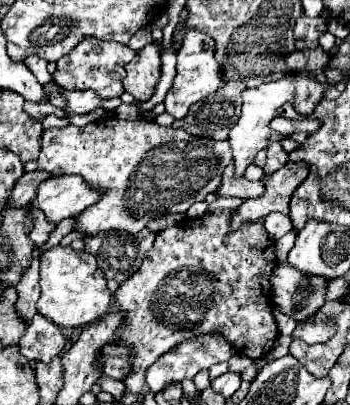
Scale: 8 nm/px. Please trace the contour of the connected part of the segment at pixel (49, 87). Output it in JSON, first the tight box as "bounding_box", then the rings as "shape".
{"bounding_box":[45,84,121,114],"shape":[[[45,84],[45,92],[53,92],[53,90],[61,90],[63,96],[67,98],[67,110],[65,114],[73,112],[73,114],[89,114],[97,108],[103,108],[107,112],[115,110],[121,104],[121,98],[99,98],[93,90],[85,90],[85,92],[69,92],[65,88],[59,88],[57,84]]]}

